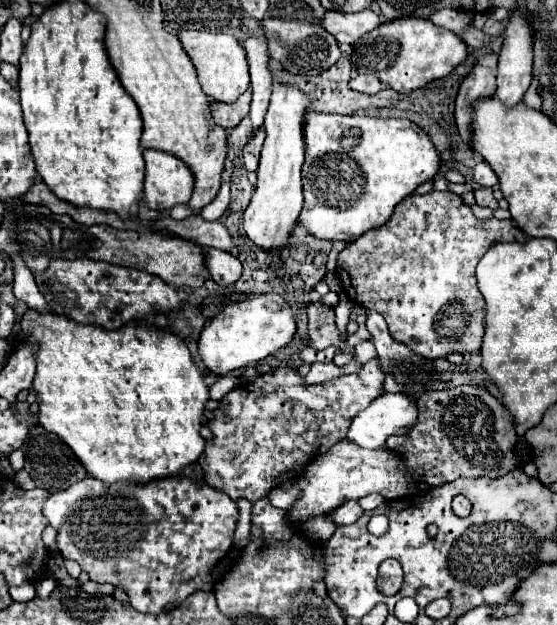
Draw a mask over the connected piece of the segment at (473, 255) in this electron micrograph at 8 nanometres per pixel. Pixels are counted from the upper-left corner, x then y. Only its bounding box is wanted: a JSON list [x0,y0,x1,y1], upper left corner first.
[336,192,528,360]

